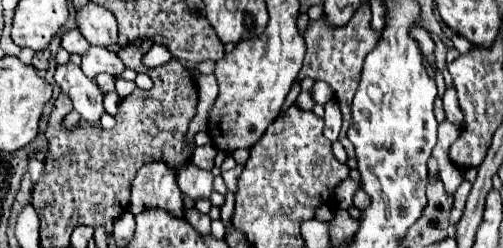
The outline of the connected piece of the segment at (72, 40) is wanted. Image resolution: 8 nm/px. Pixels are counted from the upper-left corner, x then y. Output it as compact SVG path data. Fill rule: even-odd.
M76 28L64 32L60 44L62 44L64 50L68 50L68 52L76 52L76 54L84 54L84 52L90 48L88 40L86 40L86 38L76 30Z

